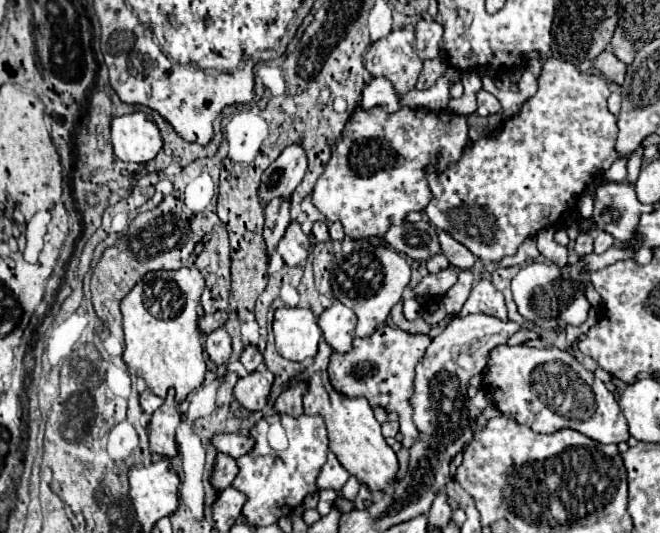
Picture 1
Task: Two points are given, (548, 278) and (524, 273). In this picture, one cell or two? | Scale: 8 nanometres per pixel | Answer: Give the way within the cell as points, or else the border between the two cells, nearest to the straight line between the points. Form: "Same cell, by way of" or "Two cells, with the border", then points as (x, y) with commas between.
Same cell, by way of (536, 276)

